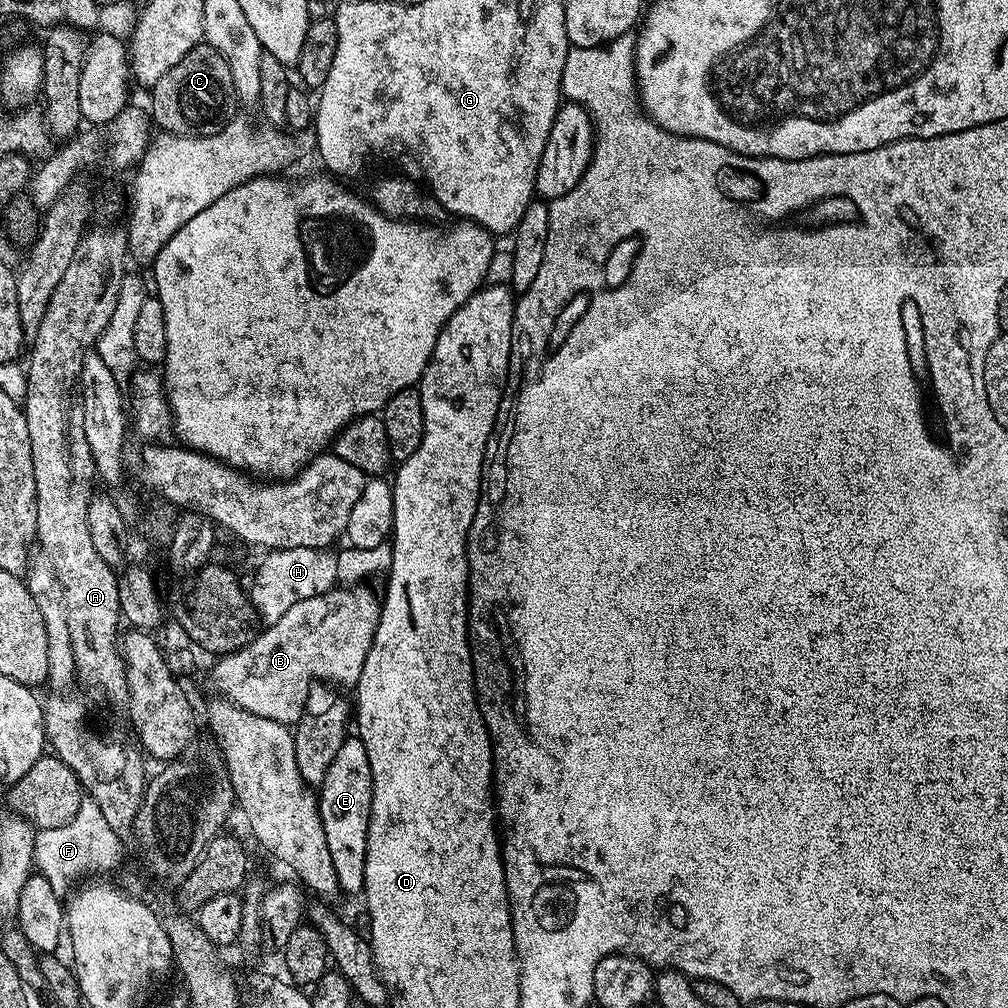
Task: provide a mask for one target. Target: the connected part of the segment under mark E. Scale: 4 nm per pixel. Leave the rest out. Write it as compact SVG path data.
M347 738L342 742L342 748L319 785L318 803L322 826L326 830L326 842L330 846L330 858L334 858L334 870L341 889L345 893L359 893L364 886L366 834L372 813L372 771L370 758L366 758L366 746L358 738Z

